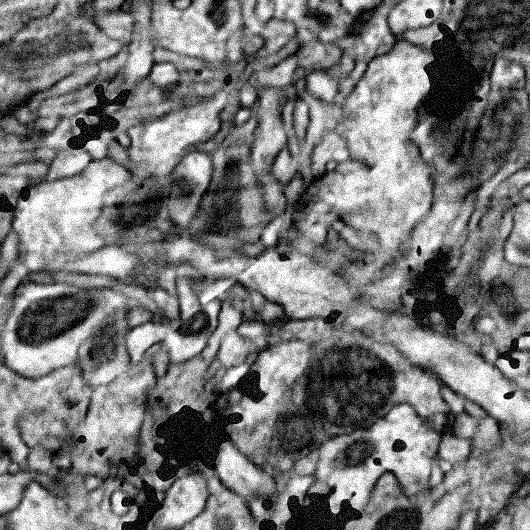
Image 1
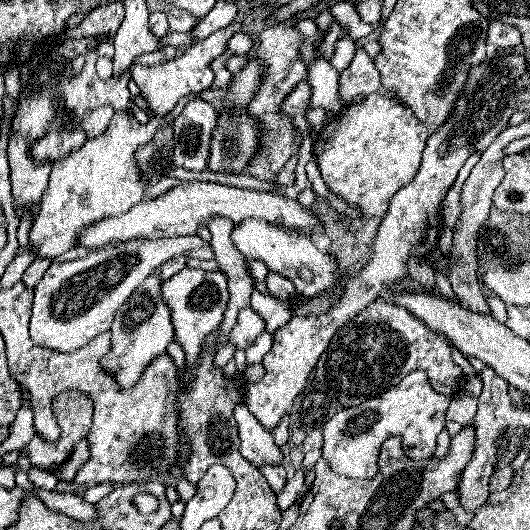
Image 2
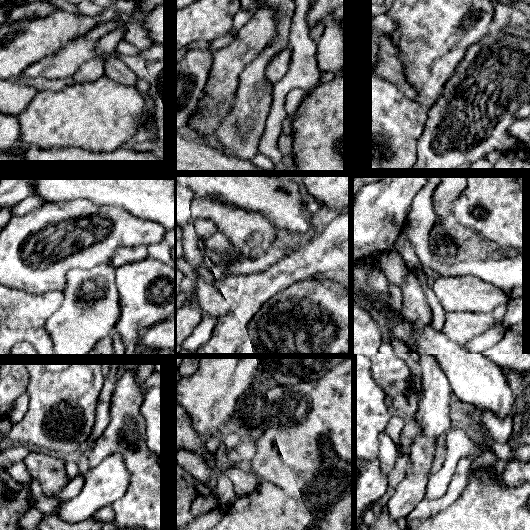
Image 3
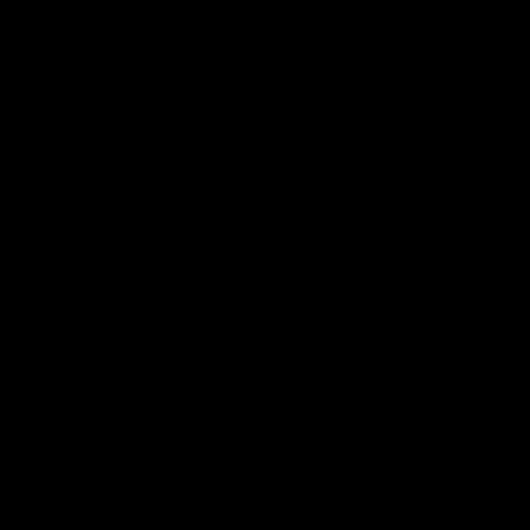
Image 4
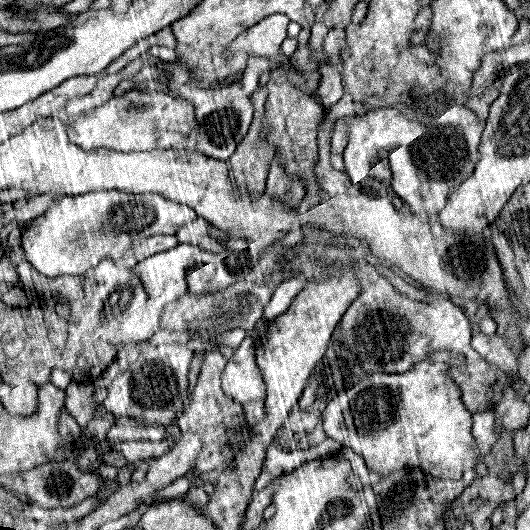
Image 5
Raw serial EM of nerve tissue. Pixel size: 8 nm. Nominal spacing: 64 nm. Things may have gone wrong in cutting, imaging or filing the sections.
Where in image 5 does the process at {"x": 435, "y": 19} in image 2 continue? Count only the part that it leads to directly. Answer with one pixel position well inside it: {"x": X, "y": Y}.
{"x": 466, "y": 27}

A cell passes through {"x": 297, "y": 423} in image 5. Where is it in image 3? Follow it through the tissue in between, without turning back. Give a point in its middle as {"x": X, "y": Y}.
{"x": 246, "y": 451}

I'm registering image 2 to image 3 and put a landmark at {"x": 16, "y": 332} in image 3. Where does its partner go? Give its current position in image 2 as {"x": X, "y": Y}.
{"x": 55, "y": 387}

